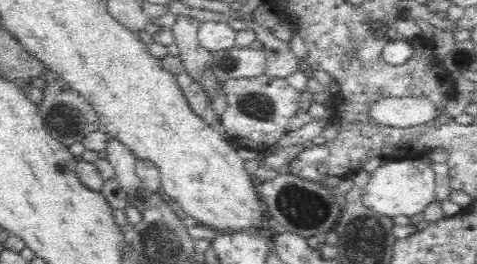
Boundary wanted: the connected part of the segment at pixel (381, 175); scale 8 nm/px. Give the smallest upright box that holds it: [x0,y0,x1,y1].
[361,153,435,216]

